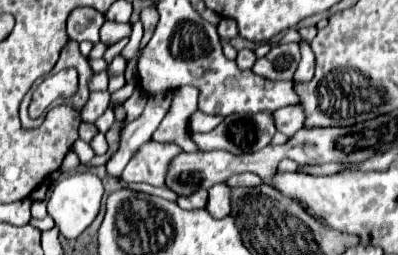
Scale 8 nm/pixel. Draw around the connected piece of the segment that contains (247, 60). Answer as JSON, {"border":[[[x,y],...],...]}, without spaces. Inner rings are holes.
{"border":[[[240,50],[240,52],[238,52],[236,64],[238,64],[240,70],[250,70],[250,68],[254,66],[254,62],[256,62],[256,56],[254,56],[252,50]]]}

